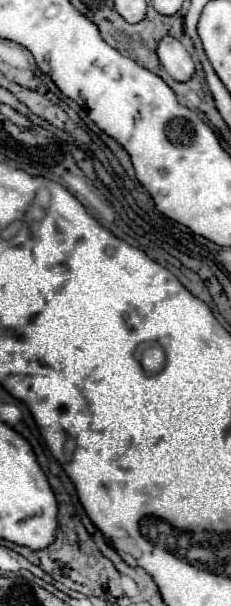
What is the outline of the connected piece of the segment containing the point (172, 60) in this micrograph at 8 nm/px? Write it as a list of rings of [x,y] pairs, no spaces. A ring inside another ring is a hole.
[[[173,36],[161,38],[157,54],[159,54],[159,60],[161,60],[163,68],[167,70],[167,74],[173,80],[185,82],[185,80],[191,78],[191,74],[195,70],[193,60],[191,60],[189,52],[183,48],[183,44],[177,38],[173,38]]]

